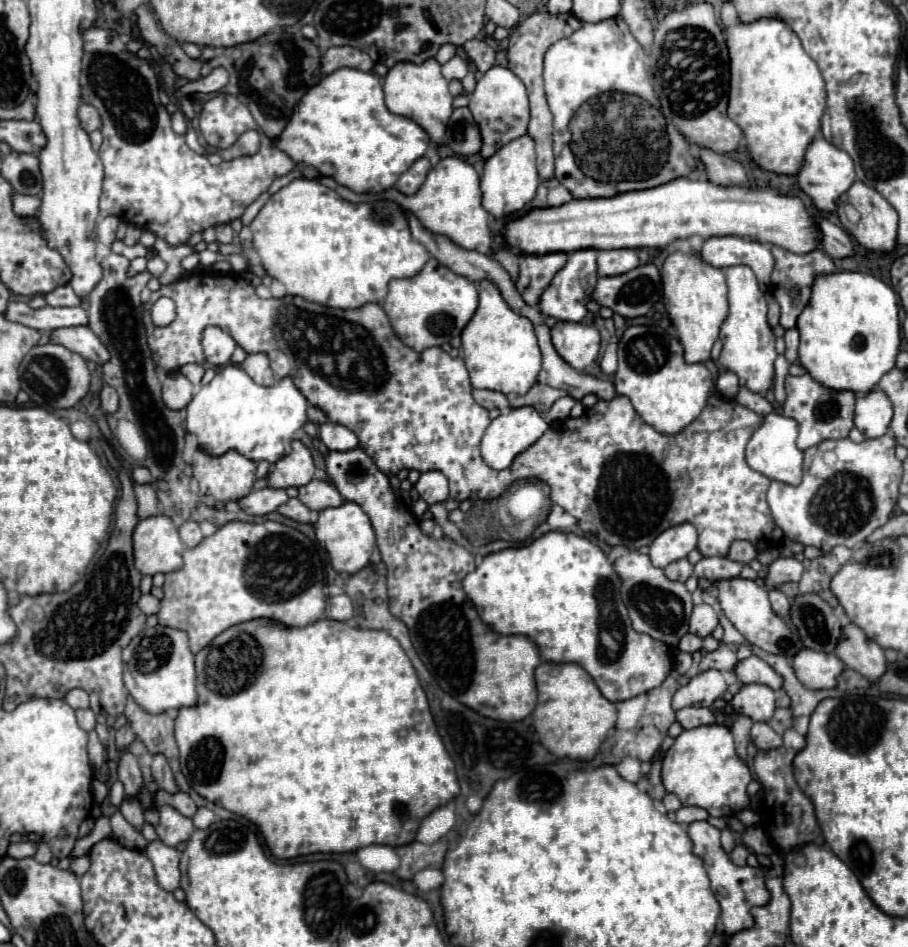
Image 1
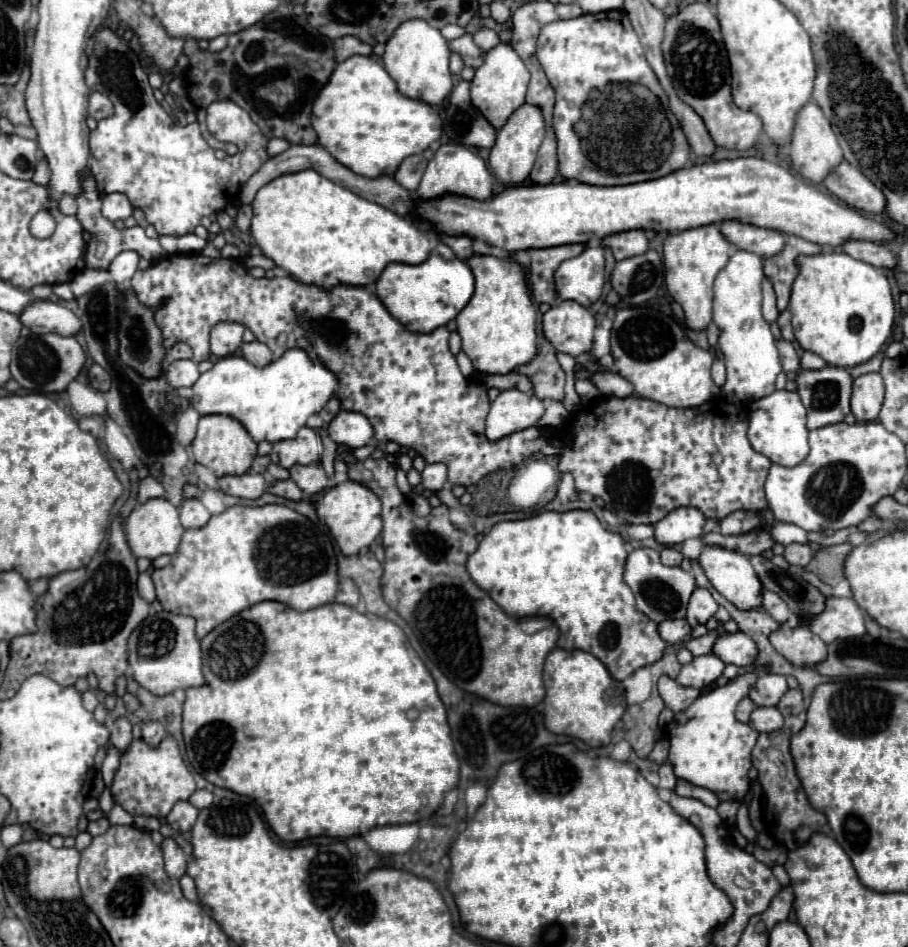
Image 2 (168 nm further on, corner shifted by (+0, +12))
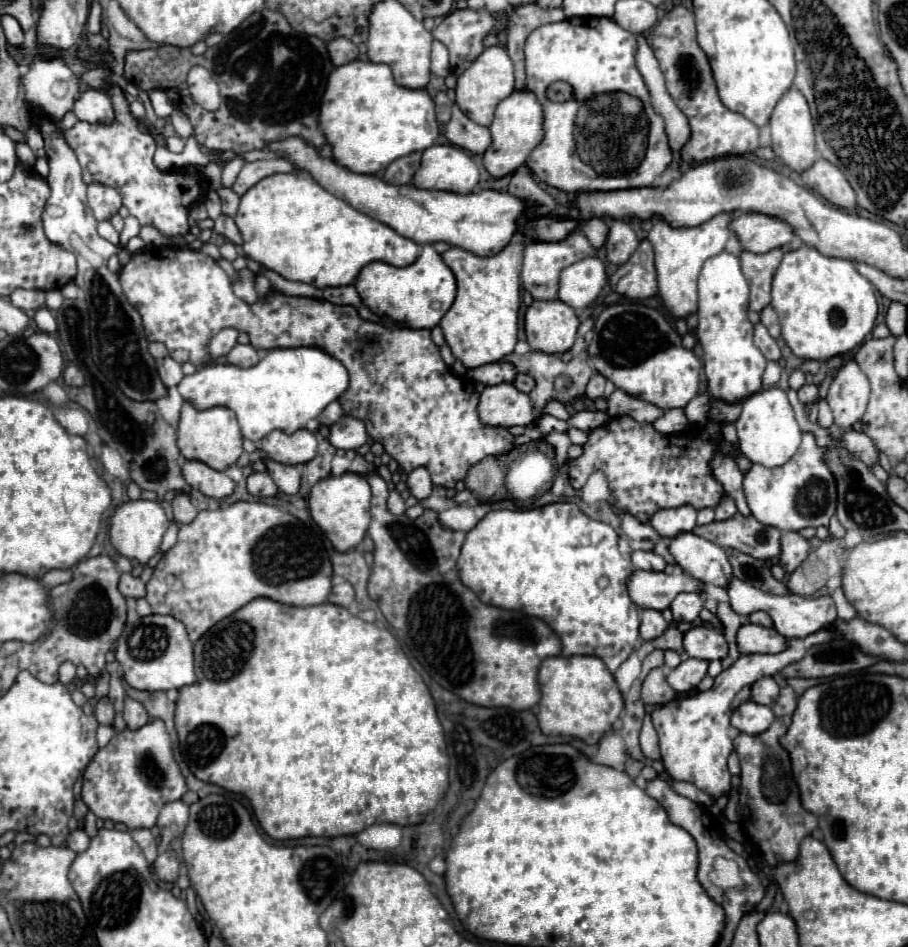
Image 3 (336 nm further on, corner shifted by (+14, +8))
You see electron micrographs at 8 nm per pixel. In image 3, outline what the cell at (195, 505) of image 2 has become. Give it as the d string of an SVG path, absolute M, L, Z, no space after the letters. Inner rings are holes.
M179 493L179 495L175 495L175 499L173 499L173 513L175 513L175 521L183 525L183 523L191 523L191 521L195 519L197 509L195 509L195 505L191 503L191 497L189 497L189 495Z

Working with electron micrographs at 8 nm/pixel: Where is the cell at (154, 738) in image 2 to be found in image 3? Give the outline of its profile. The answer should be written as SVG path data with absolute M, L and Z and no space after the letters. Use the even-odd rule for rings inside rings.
M125 697L123 719L127 721L129 729L139 729L139 727L143 727L149 721L145 707L137 699L131 699L131 697Z

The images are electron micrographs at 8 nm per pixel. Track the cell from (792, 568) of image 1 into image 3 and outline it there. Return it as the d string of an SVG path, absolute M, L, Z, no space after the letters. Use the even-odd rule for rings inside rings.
M785 531L781 537L781 567L789 573L795 571L799 563L805 561L809 551L811 551L809 539L805 539L797 531Z

